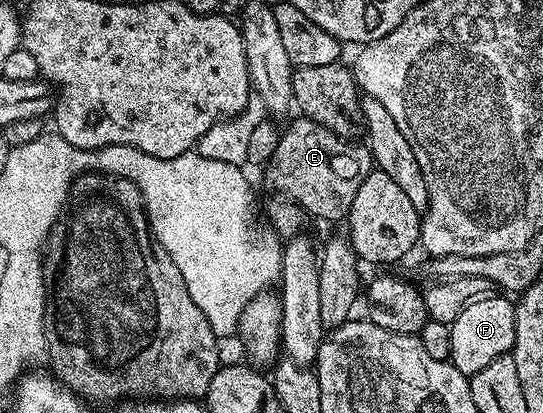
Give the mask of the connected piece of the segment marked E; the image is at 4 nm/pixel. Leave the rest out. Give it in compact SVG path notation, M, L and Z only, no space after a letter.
M301 115L295 118L287 129L281 130L278 146L265 170L273 192L297 203L311 218L349 218L352 199L356 199L360 183L364 183L372 168L370 150L357 140L337 137L312 119Z

